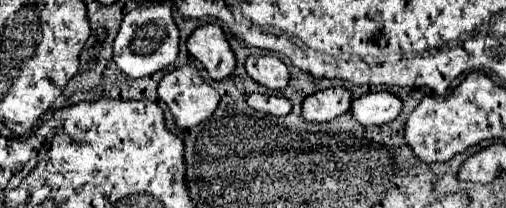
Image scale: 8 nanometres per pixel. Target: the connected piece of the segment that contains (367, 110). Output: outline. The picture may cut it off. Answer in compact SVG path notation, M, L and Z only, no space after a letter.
M371 92L353 100L351 112L361 124L371 126L373 122L393 122L399 116L401 108L403 102L399 96L391 92Z

